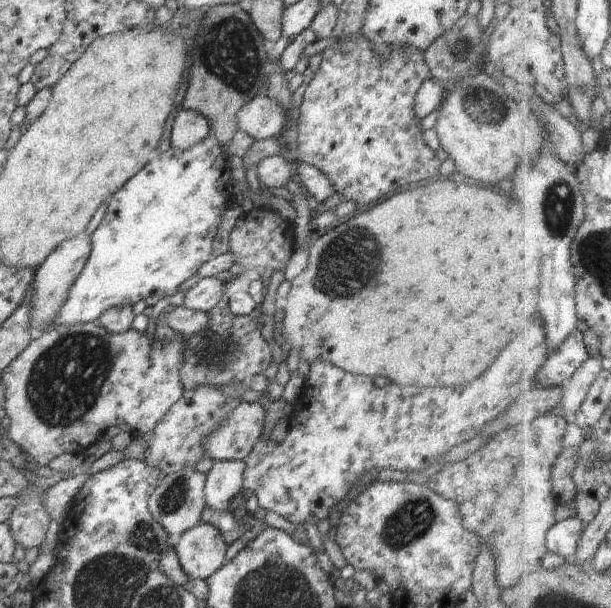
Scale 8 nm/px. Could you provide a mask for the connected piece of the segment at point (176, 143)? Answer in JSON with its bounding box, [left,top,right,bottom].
[166,109,210,150]

